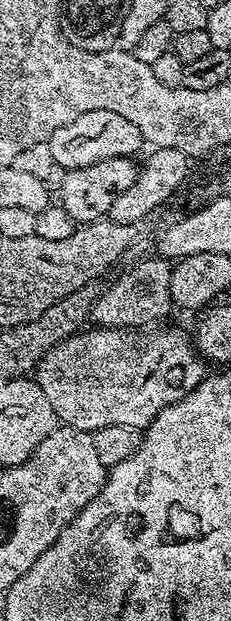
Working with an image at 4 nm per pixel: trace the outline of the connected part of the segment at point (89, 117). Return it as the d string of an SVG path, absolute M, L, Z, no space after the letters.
M86 112L72 124L64 124L64 128L56 128L48 139L51 163L59 171L79 170L92 164L107 162L113 158L129 158L137 155L137 150L144 146L138 129L128 120L110 112Z

